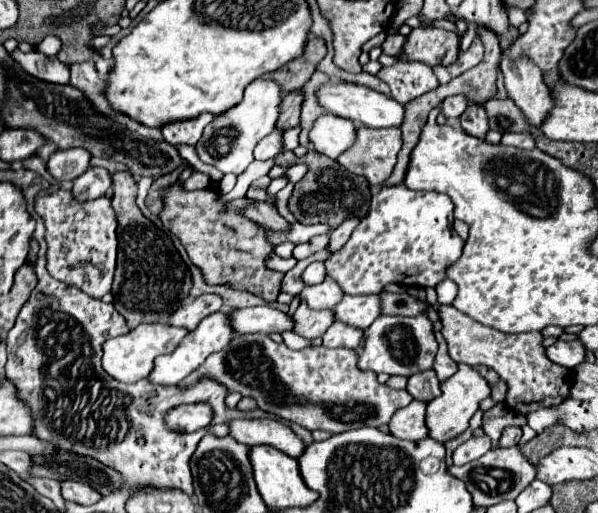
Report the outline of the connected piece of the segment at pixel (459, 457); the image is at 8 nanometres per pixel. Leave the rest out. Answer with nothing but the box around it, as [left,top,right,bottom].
[453,436,491,466]

